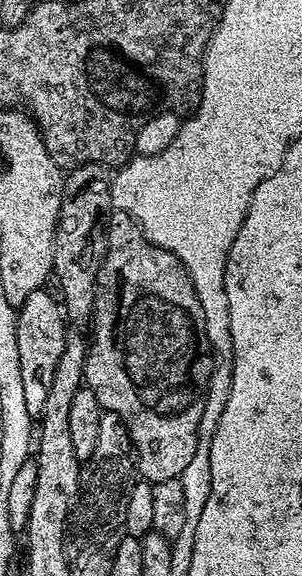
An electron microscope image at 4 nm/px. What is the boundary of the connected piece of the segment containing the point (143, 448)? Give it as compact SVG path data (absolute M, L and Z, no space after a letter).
M113 210L109 214L106 220L106 238L108 240L108 249L104 253L104 260L96 274L96 300L94 301L90 324L92 339L90 335L88 356L84 362L84 382L94 393L94 397L98 397L100 407L104 408L105 411L118 413L118 417L126 425L128 436L132 439L132 449L136 456L139 474L147 482L155 485L162 481L179 479L186 469L186 465L190 465L190 461L200 448L200 422L202 421L204 406L208 400L208 382L214 378L214 371L212 371L214 352L208 344L208 330L204 320L204 310L198 301L198 293L194 289L186 269L178 261L178 257L174 257L174 253L170 253L166 249L153 245L144 236L144 230L125 211Z

